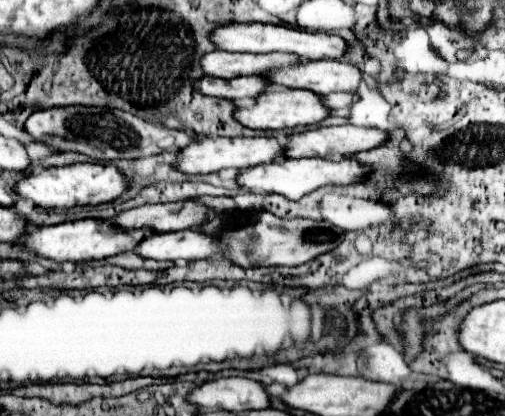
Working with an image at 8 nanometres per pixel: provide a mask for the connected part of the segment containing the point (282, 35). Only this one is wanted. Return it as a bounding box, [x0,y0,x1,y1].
[210,23,346,59]

